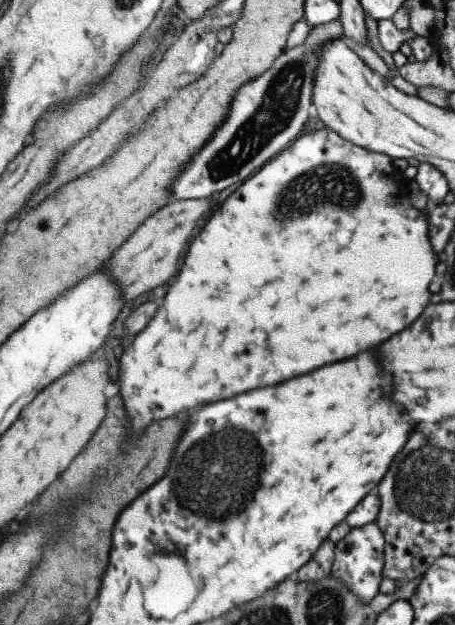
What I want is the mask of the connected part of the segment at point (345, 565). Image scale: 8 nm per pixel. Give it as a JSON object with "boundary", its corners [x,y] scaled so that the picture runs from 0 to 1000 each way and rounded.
{"boundary":[[[824,835],[771,845],[749,864],[734,869],[725,918],[747,928],[785,960],[809,966],[831,949],[829,938],[840,926],[842,875],[844,861]]]}

